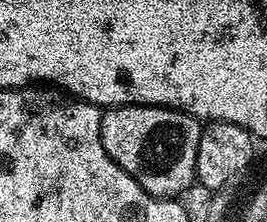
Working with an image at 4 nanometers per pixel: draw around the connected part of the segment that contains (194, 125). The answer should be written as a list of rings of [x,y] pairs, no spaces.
[[[118,104],[102,111],[101,141],[103,150],[107,150],[109,157],[123,166],[123,170],[127,170],[127,174],[131,174],[131,178],[135,178],[135,182],[147,190],[147,194],[177,198],[182,195],[180,192],[194,187],[197,178],[195,154],[199,154],[202,127],[202,121],[197,117],[178,112],[175,108],[158,108],[156,104]]]

